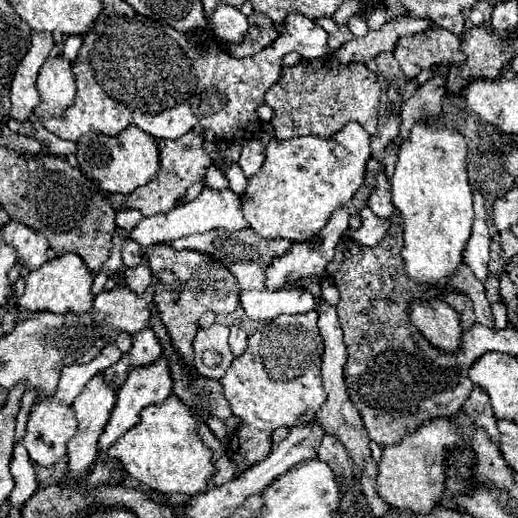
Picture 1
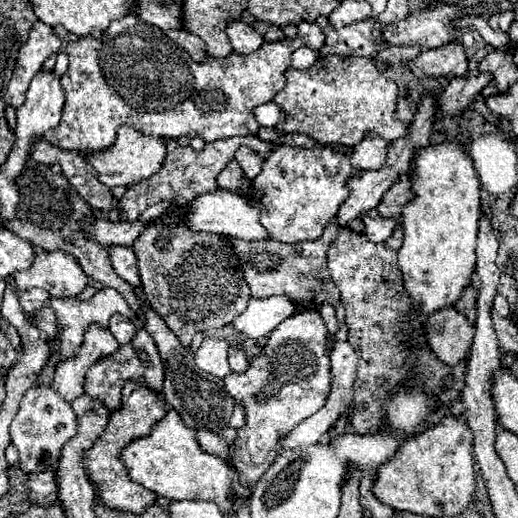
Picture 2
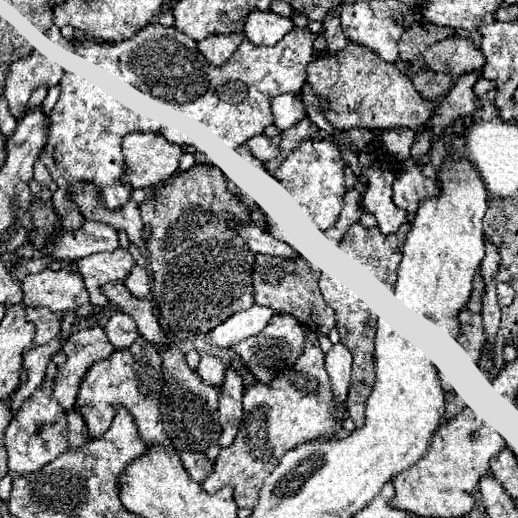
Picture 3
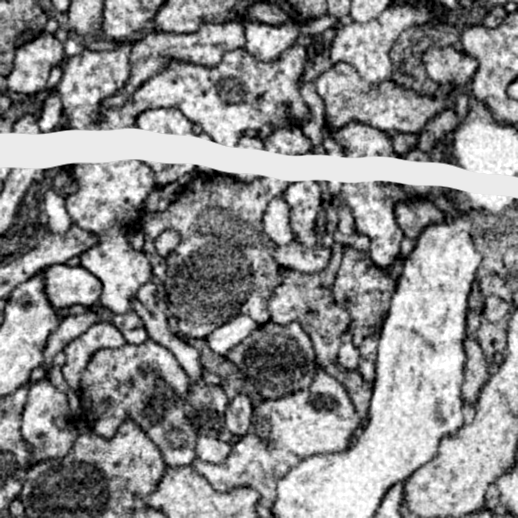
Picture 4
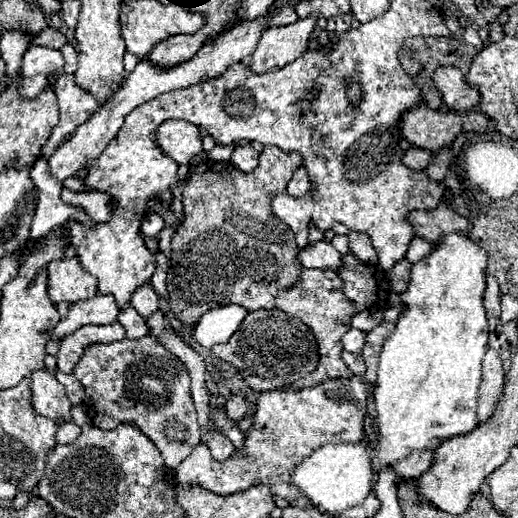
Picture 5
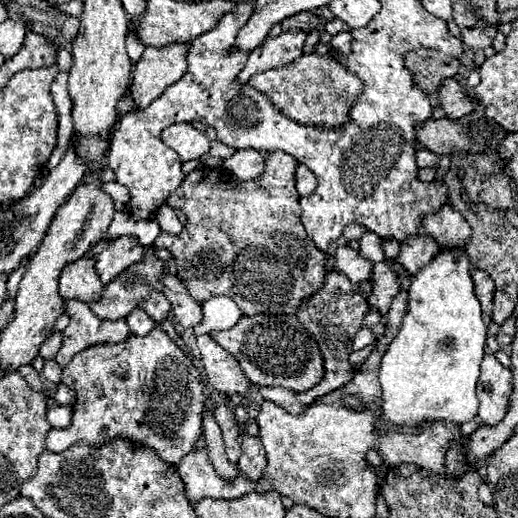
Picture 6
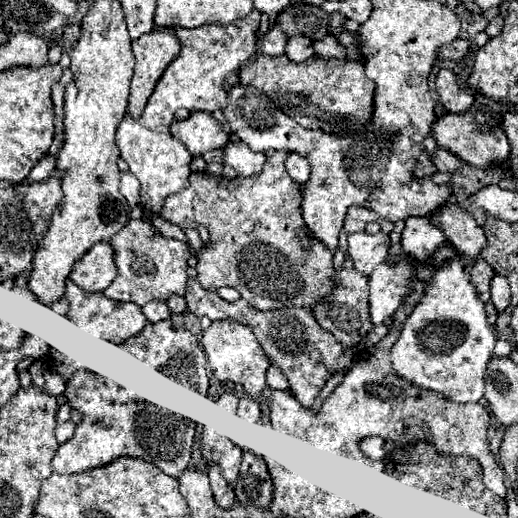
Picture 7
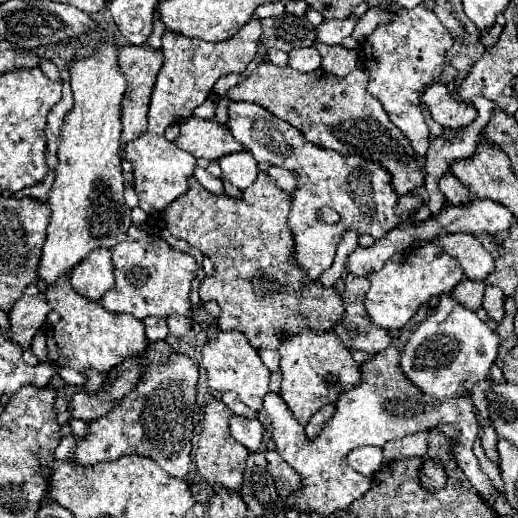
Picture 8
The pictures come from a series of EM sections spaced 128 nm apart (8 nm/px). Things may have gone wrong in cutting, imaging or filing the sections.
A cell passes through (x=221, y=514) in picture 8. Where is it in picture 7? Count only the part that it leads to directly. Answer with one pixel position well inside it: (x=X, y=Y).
(x=224, y=494)

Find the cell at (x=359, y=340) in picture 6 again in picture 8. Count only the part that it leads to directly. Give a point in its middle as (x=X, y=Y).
(x=411, y=278)

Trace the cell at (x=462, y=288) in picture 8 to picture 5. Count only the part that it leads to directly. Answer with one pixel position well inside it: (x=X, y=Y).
(x=492, y=302)

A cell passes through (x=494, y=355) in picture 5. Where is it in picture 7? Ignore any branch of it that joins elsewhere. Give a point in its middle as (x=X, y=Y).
(x=508, y=389)

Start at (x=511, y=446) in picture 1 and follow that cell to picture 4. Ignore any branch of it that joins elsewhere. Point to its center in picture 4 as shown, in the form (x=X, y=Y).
(x=516, y=486)

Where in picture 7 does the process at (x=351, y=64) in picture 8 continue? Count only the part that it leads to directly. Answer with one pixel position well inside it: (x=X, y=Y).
(x=329, y=48)

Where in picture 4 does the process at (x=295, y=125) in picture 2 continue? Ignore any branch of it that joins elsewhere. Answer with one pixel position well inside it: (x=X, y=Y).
(x=390, y=108)

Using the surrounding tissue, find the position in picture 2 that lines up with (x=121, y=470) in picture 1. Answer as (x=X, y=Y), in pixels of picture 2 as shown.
(x=122, y=477)

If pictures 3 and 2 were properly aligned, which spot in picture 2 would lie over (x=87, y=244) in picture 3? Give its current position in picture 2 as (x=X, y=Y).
(x=87, y=230)

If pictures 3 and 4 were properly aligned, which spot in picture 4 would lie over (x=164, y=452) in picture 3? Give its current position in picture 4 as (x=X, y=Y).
(x=178, y=441)

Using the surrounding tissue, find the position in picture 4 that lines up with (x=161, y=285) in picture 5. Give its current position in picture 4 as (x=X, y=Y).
(x=164, y=295)

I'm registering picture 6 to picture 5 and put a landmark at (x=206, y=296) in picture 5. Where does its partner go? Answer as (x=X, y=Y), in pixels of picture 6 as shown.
(x=205, y=293)

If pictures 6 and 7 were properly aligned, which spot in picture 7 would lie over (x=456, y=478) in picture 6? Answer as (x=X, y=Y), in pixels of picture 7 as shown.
(x=467, y=465)

